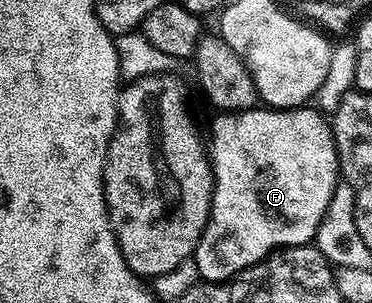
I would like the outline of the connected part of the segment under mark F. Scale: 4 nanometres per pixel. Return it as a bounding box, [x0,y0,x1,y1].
[193,107,340,281]

